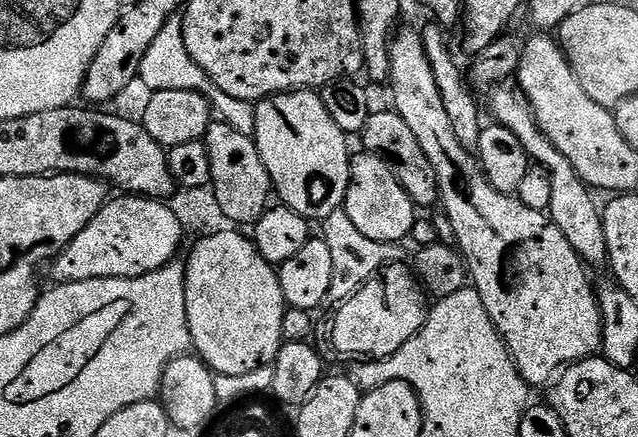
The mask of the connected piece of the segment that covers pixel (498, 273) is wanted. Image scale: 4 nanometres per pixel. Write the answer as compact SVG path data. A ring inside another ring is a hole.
M397 30L390 49L390 77L388 83L390 88L392 87L391 106L402 117L402 121L406 121L406 125L410 125L410 129L414 132L414 138L418 140L418 145L422 145L422 153L426 153L426 161L430 161L430 165L434 165L434 173L438 177L438 189L440 190L439 206L446 217L450 219L451 224L454 225L454 232L457 237L456 247L467 264L467 274L470 276L471 286L475 287L476 292L482 297L482 305L486 305L486 313L490 313L490 321L494 321L498 333L504 338L504 344L508 346L508 352L512 354L512 360L516 363L518 373L524 379L524 382L532 389L542 386L543 383L545 385L551 384L557 378L561 369L567 369L573 363L582 362L583 359L593 358L601 350L600 304L597 292L595 290L592 292L592 287L588 284L587 273L589 274L589 272L586 270L580 254L570 245L570 241L566 241L566 237L562 237L562 229L558 229L558 225L554 225L545 212L526 209L526 205L522 205L519 199L498 193L498 189L494 189L494 185L490 185L490 181L484 176L484 171L480 168L479 158L473 152L462 147L457 134L454 133L453 126L450 125L449 114L446 113L445 106L442 103L442 93L439 91L438 85L435 84L430 58L426 55L426 49L423 47L423 37L419 30Z

